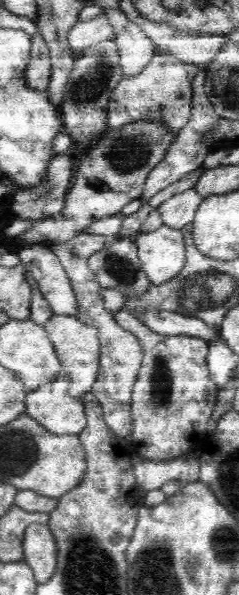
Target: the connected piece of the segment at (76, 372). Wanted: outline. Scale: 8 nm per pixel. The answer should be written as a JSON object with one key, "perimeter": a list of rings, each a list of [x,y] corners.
{"perimeter":[[[57,315],[47,321],[44,326],[46,333],[49,334],[49,340],[53,344],[61,362],[63,374],[69,378],[69,394],[73,398],[80,398],[85,393],[91,392],[93,385],[97,381],[97,375],[100,365],[100,343],[98,332],[90,326],[83,324],[76,316]]]}

